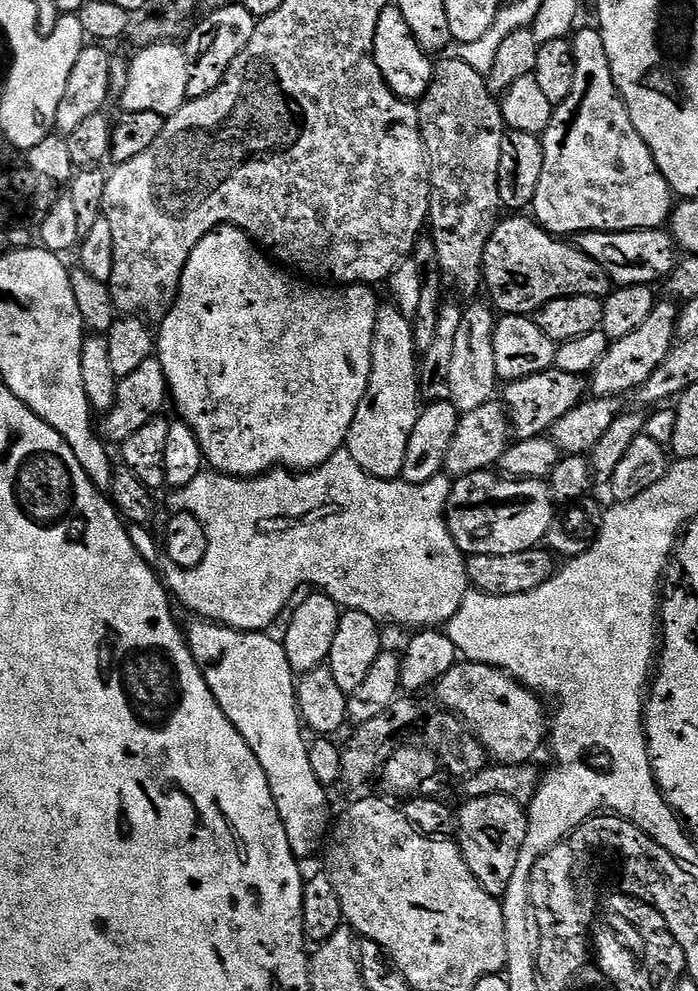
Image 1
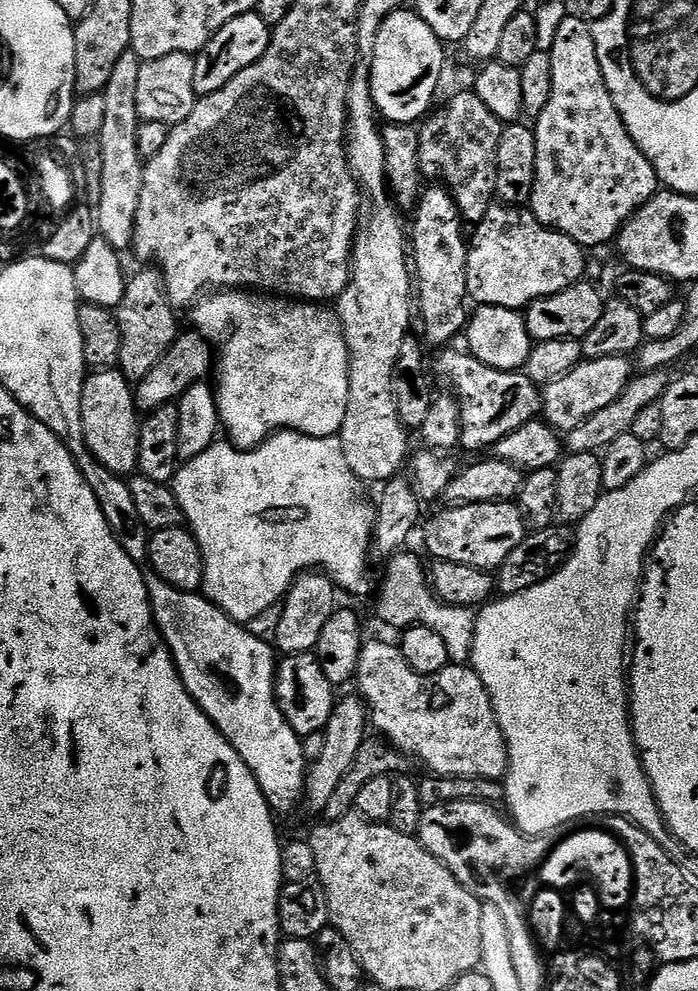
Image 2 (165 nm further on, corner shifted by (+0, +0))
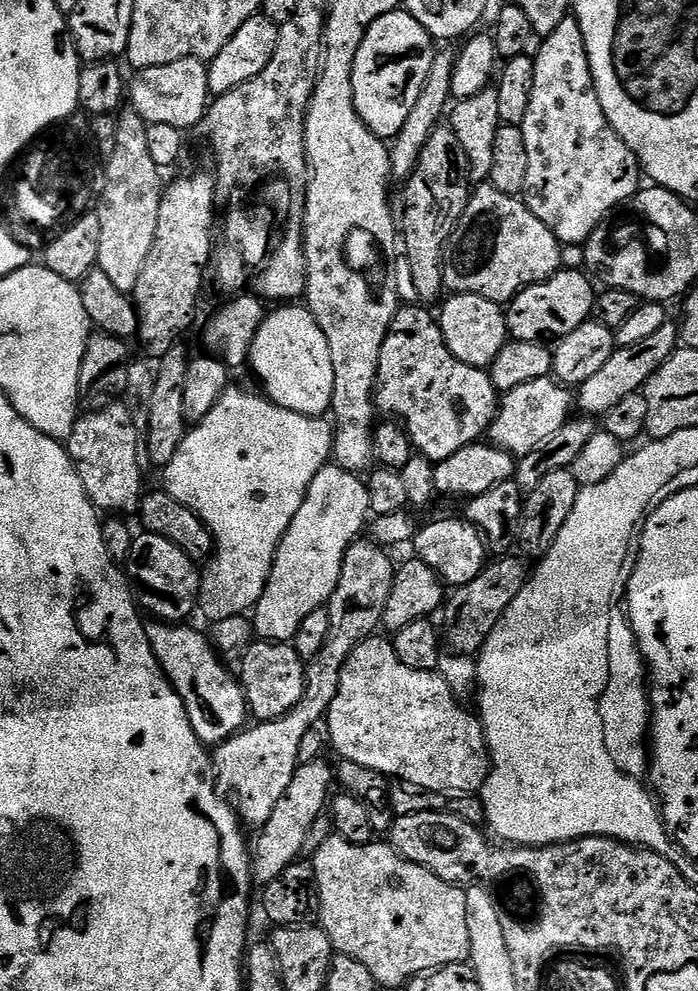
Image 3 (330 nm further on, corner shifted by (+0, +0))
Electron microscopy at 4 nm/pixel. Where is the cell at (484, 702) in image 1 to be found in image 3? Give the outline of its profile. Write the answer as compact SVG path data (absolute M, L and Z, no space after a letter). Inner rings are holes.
M373 634L356 647L350 658L346 658L338 694L334 694L326 717L326 736L331 747L332 744L336 747L340 760L370 766L370 770L378 770L385 778L413 784L423 791L476 794L488 781L490 757L479 715L472 713L471 716L464 708L467 707L457 700L450 686L446 686L439 671L410 670L410 666L398 658L391 639L383 640L380 634Z

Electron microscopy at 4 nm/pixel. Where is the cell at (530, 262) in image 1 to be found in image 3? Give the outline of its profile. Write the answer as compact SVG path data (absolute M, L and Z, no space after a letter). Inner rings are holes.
M484 182L473 191L470 201L471 211L476 211L476 228L472 228L464 237L459 237L460 245L451 253L444 270L444 282L447 291L452 294L465 292L481 296L501 306L507 305L524 288L540 284L543 280L561 271L560 251L562 245L553 232L533 214L520 196L502 194L502 190Z

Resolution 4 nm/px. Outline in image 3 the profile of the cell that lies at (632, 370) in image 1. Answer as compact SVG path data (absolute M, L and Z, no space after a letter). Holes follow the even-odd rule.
M552 376L534 378L534 382L526 382L514 390L510 390L499 401L496 417L490 429L491 443L504 448L519 458L526 454L534 454L534 450L542 450L558 430L574 416L574 392Z

